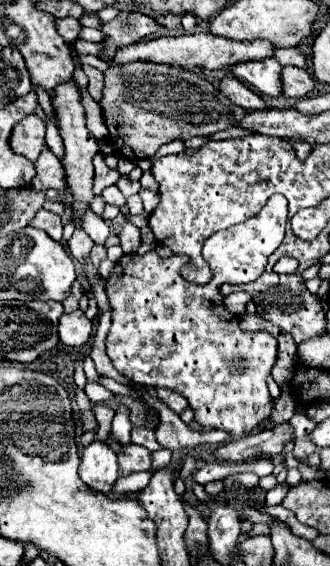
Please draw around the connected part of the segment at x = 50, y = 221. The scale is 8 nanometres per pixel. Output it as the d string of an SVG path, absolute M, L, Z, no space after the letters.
M42 209L40 213L36 213L36 219L32 219L30 225L46 231L54 241L62 241L62 221L58 215Z

